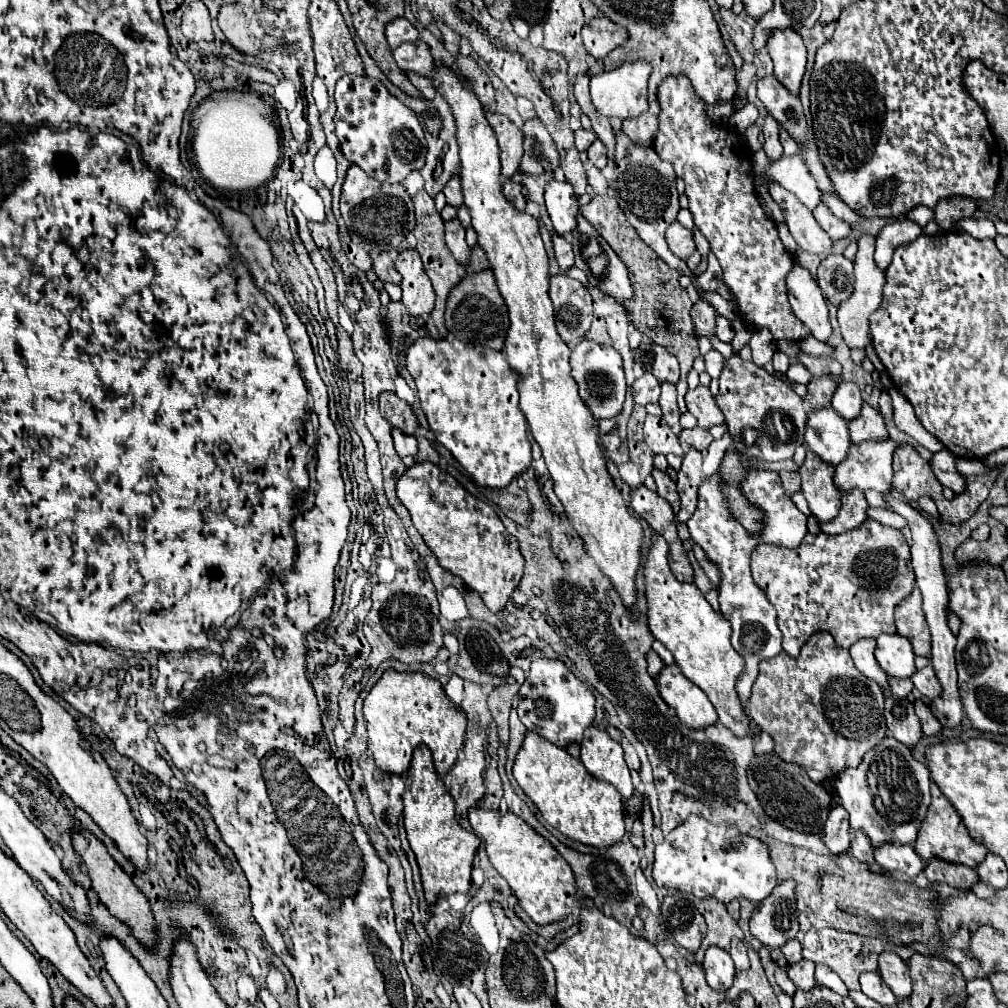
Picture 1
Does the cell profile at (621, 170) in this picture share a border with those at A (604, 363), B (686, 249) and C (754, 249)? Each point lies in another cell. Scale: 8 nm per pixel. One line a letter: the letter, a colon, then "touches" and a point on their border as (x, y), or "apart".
A: apart
B: touches (669, 245)
C: touches (664, 161)

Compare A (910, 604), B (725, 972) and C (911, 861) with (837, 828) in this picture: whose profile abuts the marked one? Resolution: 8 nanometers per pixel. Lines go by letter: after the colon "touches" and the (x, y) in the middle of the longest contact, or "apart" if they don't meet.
A: apart
B: apart
C: apart

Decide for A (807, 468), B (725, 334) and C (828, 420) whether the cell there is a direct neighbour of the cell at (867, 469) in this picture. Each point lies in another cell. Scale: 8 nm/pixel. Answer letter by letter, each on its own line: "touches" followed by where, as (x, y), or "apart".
A: touches (835, 484)
B: apart
C: touches (846, 458)

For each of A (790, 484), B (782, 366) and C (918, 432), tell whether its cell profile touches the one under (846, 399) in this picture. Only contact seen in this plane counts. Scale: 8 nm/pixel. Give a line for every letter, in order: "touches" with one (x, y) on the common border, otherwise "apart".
A: apart
B: apart
C: apart

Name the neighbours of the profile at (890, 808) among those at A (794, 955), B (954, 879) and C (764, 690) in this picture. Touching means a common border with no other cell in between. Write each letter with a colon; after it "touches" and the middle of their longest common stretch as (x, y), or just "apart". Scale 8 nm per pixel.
A: apart
B: apart
C: touches (862, 756)

